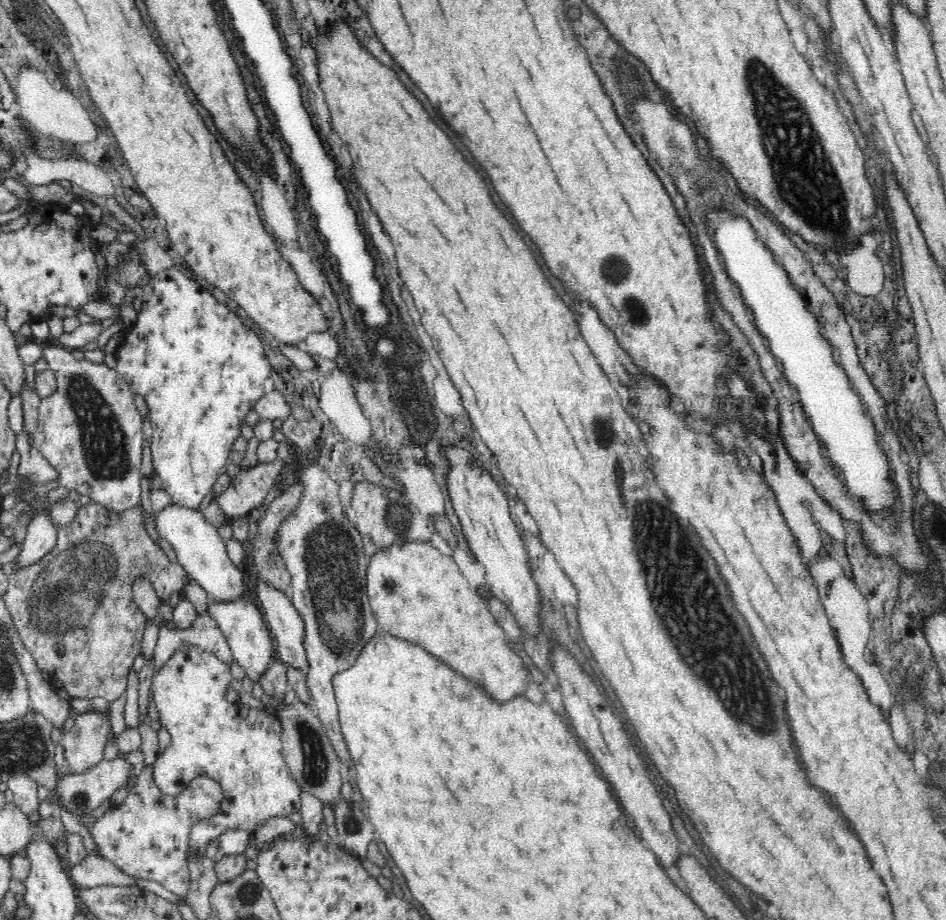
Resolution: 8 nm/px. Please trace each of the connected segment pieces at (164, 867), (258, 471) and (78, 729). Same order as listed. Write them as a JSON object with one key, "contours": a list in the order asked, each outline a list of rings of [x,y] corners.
{"contours":[[[[152,765],[143,767],[142,773],[128,788],[128,795],[123,803],[113,805],[91,828],[94,841],[100,849],[100,857],[112,862],[132,878],[156,881],[166,890],[184,898],[190,886],[188,862],[191,829],[201,820],[208,820],[220,812],[224,800],[223,792],[216,780],[198,776],[190,782],[184,793],[178,797],[170,797],[156,787]]],[[[283,460],[269,463],[256,463],[246,472],[239,472],[231,478],[228,488],[218,496],[219,508],[231,518],[246,516],[252,508],[262,504],[264,498],[280,474]]],[[[93,707],[79,714],[68,730],[65,730],[61,745],[64,748],[64,756],[71,773],[86,773],[92,766],[103,759],[104,747],[108,740],[110,730],[109,716],[102,715]]]]}

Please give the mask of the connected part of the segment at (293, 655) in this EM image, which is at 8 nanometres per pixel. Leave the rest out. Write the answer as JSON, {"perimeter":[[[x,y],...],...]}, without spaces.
{"perimeter":[[[259,580],[256,586],[256,598],[262,608],[265,623],[278,642],[277,661],[300,669],[306,674],[309,662],[303,647],[304,621],[294,608],[291,597]]]}

